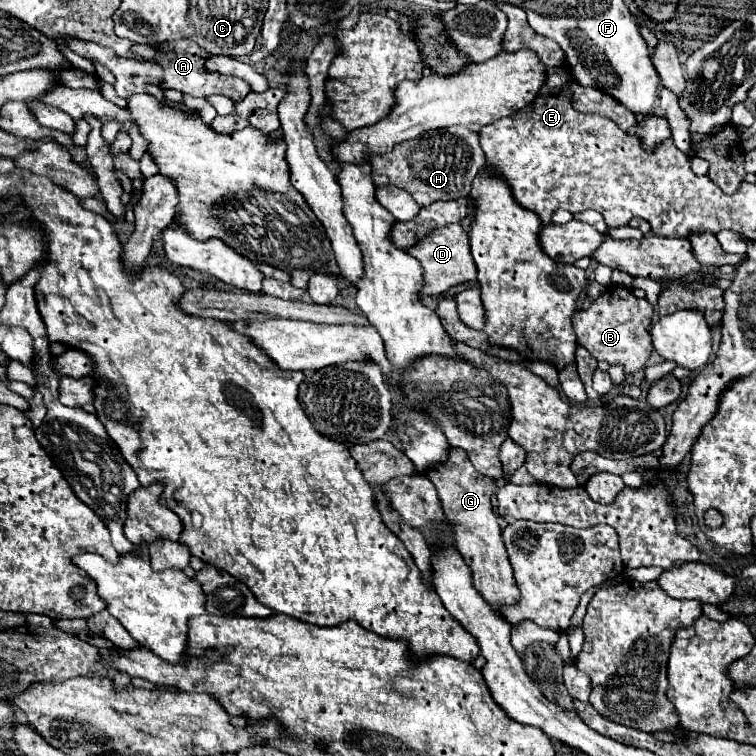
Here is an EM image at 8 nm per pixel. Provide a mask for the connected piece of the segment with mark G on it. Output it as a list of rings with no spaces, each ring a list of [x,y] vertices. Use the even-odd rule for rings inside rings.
[[[451,447],[451,459],[447,459],[447,467],[443,467],[443,471],[435,471],[435,475],[431,475],[431,483],[437,487],[445,517],[455,523],[455,547],[473,571],[475,589],[483,599],[487,599],[487,605],[491,605],[493,611],[501,615],[505,607],[519,603],[519,589],[513,579],[513,569],[507,559],[501,529],[491,505],[491,495],[497,491],[495,479],[479,475],[467,459],[467,453]]]

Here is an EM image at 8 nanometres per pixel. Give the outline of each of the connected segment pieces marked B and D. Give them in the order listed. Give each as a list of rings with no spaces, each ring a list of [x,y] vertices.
[[[615,285],[607,287],[587,309],[575,311],[575,315],[571,317],[577,335],[577,345],[585,347],[597,361],[621,365],[627,375],[643,369],[649,355],[653,353],[649,337],[651,319],[653,307],[645,299],[637,299],[631,289]]]
[[[459,223],[435,229],[427,233],[421,241],[417,241],[407,253],[411,253],[423,267],[423,287],[421,295],[441,295],[449,287],[465,281],[473,281],[477,277],[477,267],[473,263],[471,251],[469,251],[469,237]]]

